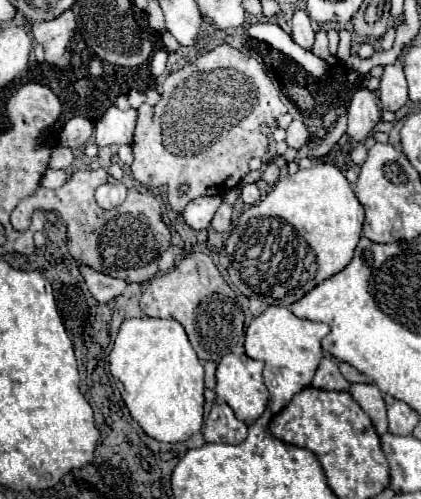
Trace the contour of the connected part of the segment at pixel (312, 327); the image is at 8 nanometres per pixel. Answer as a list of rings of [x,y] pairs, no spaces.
[[[269,306],[263,314],[251,320],[245,330],[245,354],[253,360],[261,360],[265,364],[263,378],[265,386],[271,394],[271,412],[277,414],[289,404],[289,400],[305,390],[319,366],[323,356],[321,340],[329,334],[329,326],[323,322],[311,322],[305,318],[297,318],[289,308]]]

